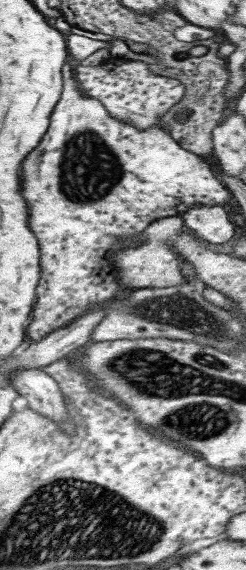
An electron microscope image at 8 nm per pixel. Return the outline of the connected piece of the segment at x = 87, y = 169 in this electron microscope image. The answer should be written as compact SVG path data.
M67 59L67 62L65 62L64 66L61 68L63 88L61 88L61 95L59 96L59 100L57 100L57 104L53 106L53 110L51 110L51 114L49 114L47 130L45 130L45 133L41 136L41 141L37 143L37 147L29 151L29 155L25 156L23 162L21 162L21 197L25 199L27 208L30 209L28 213L28 229L33 233L34 239L38 244L41 273L40 279L36 284L36 296L35 303L31 310L31 320L28 322L25 329L25 335L28 337L29 343L38 342L41 338L47 336L47 334L56 329L67 326L69 322L83 315L83 313L86 313L88 308L92 307L92 305L111 299L116 289L118 290L119 287L121 287L116 283L115 279L110 276L113 263L109 261L113 261L112 256L121 249L119 246L114 246L114 244L121 242L121 240L125 240L125 238L129 236L142 233L147 225L155 220L177 215L180 216L191 206L224 205L230 194L223 183L216 178L215 173L211 172L209 165L204 159L182 148L176 140L169 137L169 134L160 125L139 130L139 128L131 126L129 123L121 122L121 120L117 120L117 118L113 118L113 116L109 116L109 112L105 110L105 107L103 107L103 104L101 104L99 100L81 94L79 87L77 87L77 82L75 82L75 78L73 78L74 67L73 64L69 65L69 59Z

